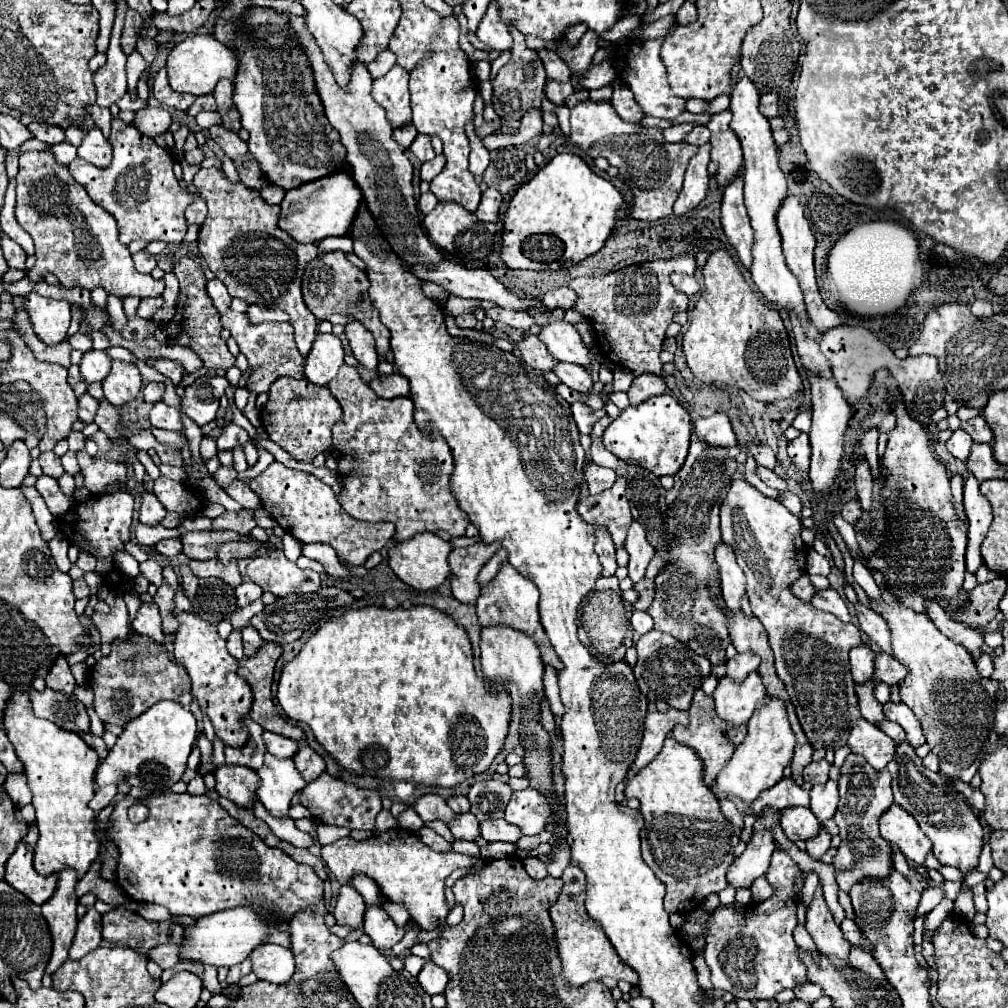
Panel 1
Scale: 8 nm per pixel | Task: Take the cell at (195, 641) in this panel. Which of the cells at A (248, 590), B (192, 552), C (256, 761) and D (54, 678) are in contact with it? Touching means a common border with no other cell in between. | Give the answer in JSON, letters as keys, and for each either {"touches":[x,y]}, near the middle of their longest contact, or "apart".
{"A":"apart","B":"apart","C":{"touches":[248,735]},"D":"apart"}

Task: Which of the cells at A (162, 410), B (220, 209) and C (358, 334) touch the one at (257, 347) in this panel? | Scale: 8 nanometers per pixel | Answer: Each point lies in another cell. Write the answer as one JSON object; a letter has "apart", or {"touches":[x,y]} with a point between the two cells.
{"A":"apart","B":{"touches":[295,340]},"C":"apart"}

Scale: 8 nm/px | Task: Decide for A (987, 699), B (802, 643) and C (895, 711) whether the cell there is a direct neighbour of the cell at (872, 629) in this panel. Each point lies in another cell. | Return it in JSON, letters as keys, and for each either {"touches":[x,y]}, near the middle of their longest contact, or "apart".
{"A":{"touches":[887,625]},"B":{"touches":[860,629]},"C":"apart"}

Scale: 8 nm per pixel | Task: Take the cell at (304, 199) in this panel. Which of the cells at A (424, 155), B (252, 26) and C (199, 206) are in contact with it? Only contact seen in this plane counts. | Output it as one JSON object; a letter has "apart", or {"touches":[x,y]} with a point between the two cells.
{"A":"apart","B":{"touches":[319,178]},"C":"apart"}

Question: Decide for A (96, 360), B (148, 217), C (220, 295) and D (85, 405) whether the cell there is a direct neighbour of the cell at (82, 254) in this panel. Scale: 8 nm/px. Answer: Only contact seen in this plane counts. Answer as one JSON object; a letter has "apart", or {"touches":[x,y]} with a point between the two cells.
{"A":"apart","B":{"touches":[97,205]},"C":"apart","D":"apart"}

